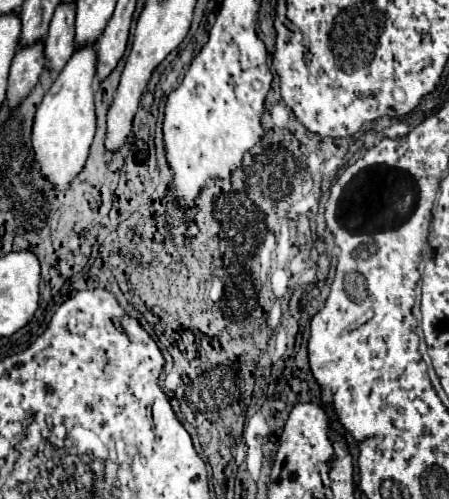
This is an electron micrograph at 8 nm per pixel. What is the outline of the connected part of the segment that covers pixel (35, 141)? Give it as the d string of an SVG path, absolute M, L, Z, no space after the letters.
M85 47L73 53L65 69L59 73L47 95L43 97L31 131L31 145L39 163L39 173L59 191L69 189L73 177L81 173L89 147L95 135L95 109L93 109L93 77L95 77L95 51Z

